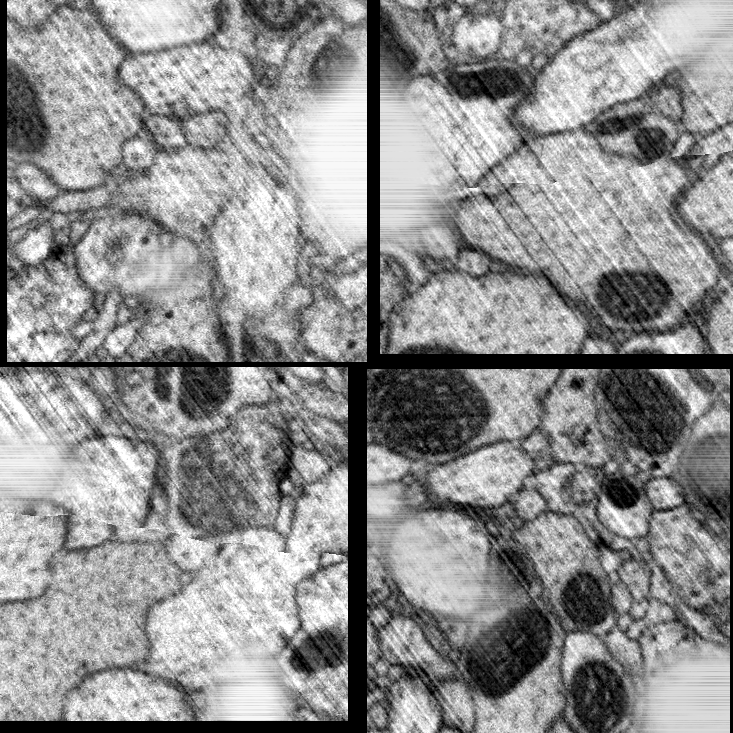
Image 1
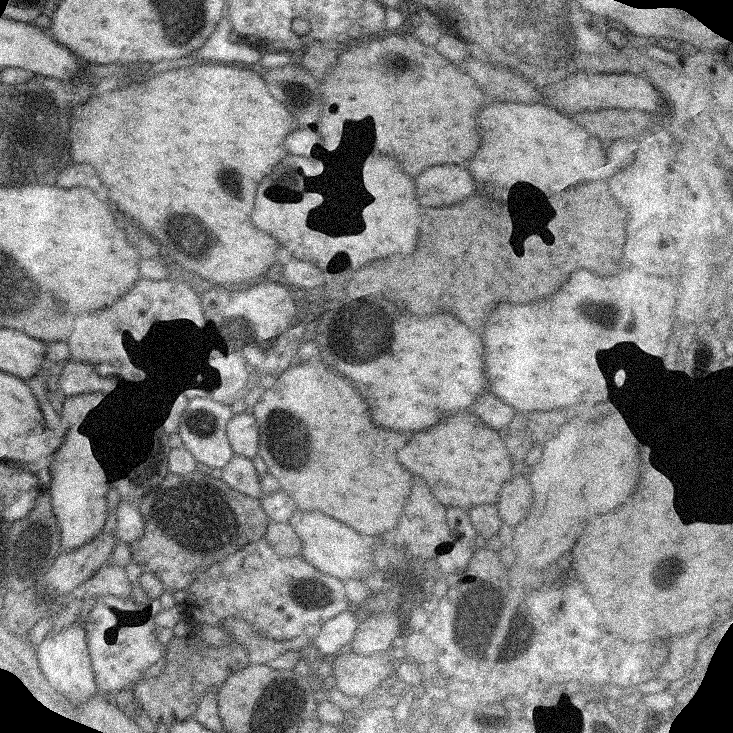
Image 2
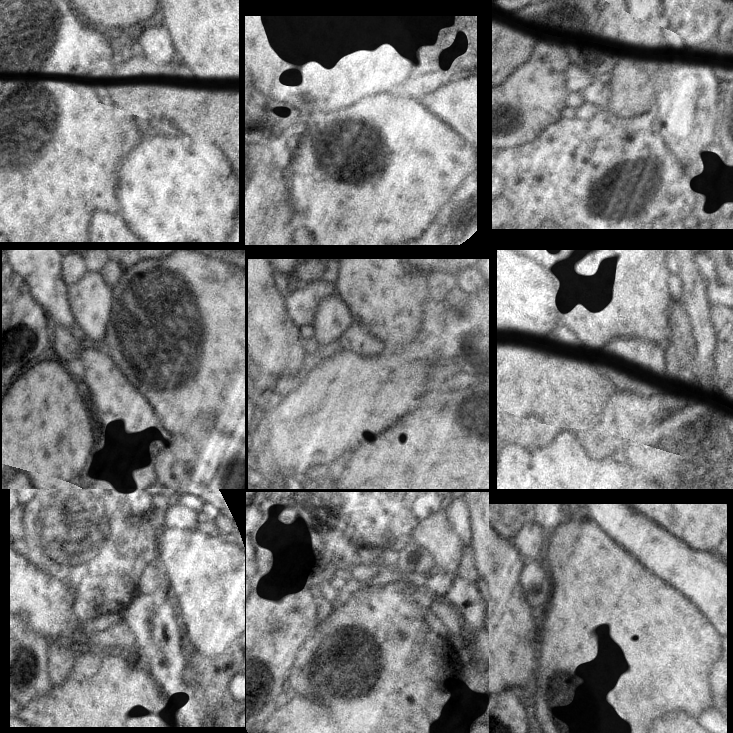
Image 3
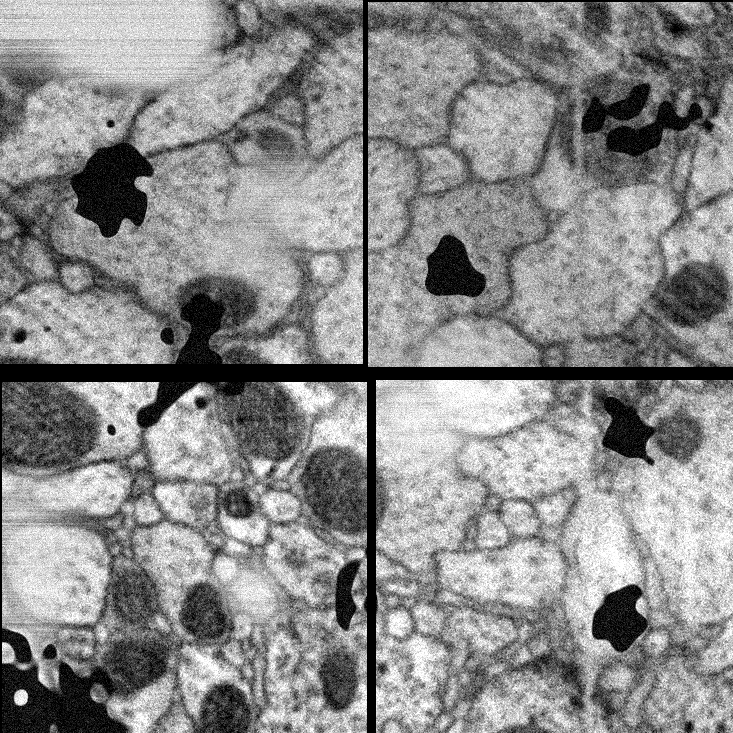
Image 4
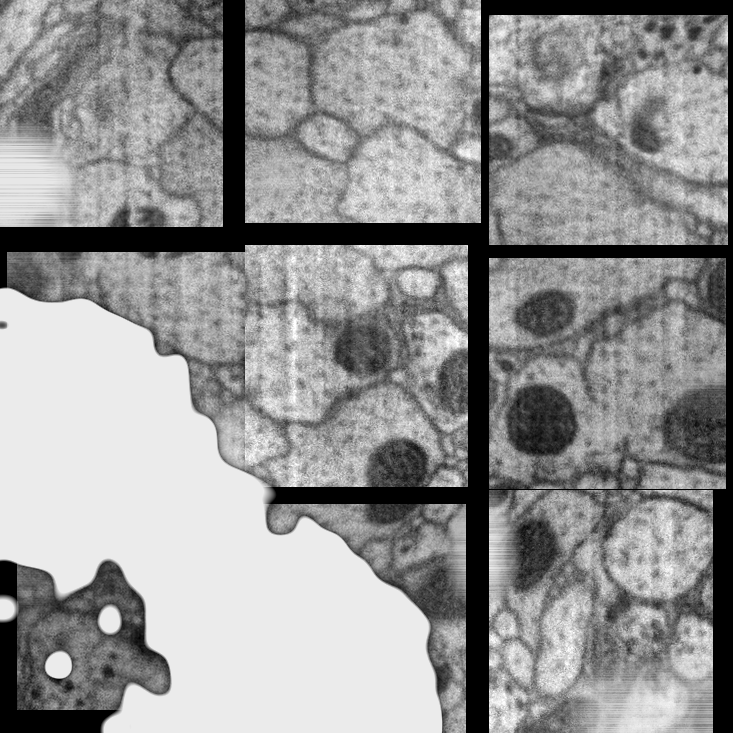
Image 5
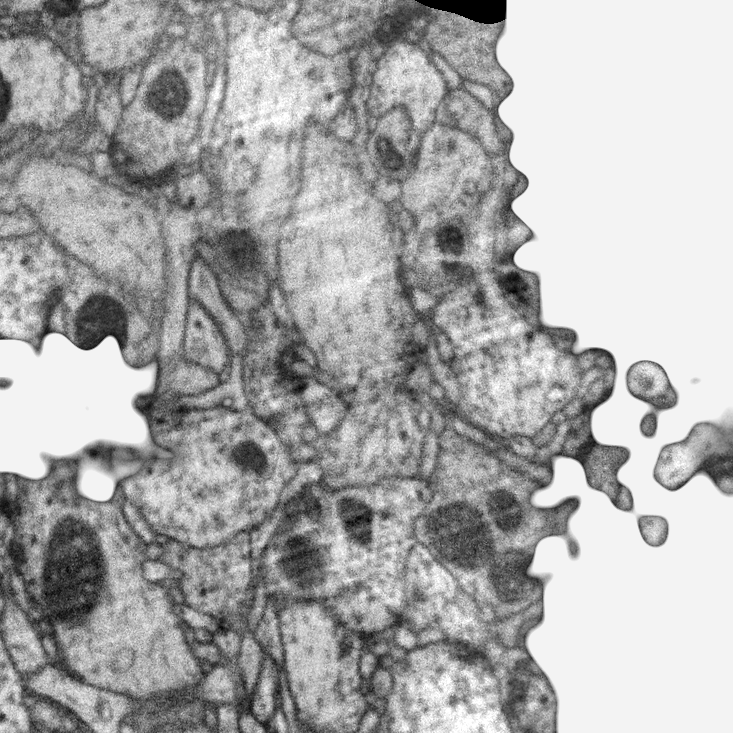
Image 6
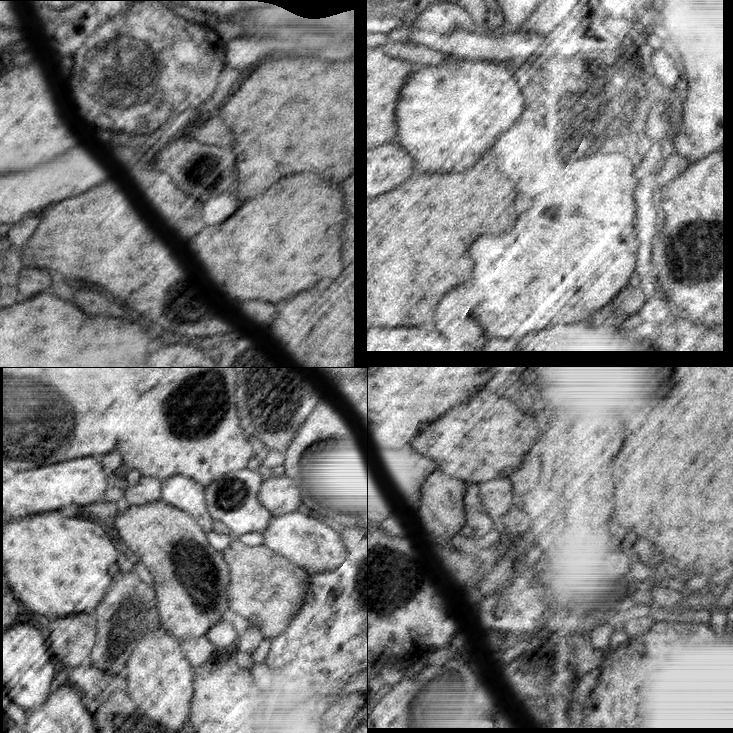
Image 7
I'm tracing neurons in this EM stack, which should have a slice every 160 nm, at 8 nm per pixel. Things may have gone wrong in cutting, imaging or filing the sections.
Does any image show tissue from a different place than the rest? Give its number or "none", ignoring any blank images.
6

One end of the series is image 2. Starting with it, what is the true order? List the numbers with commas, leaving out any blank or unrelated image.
2, 5, 7, 3, 4, 1

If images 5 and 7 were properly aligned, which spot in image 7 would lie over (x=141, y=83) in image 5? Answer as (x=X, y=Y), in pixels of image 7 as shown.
(x=543, y=105)

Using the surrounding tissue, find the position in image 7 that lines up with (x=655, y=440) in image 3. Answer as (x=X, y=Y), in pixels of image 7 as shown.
(x=555, y=152)

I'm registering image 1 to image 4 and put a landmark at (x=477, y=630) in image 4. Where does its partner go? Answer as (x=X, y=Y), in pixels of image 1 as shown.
(x=126, y=246)

